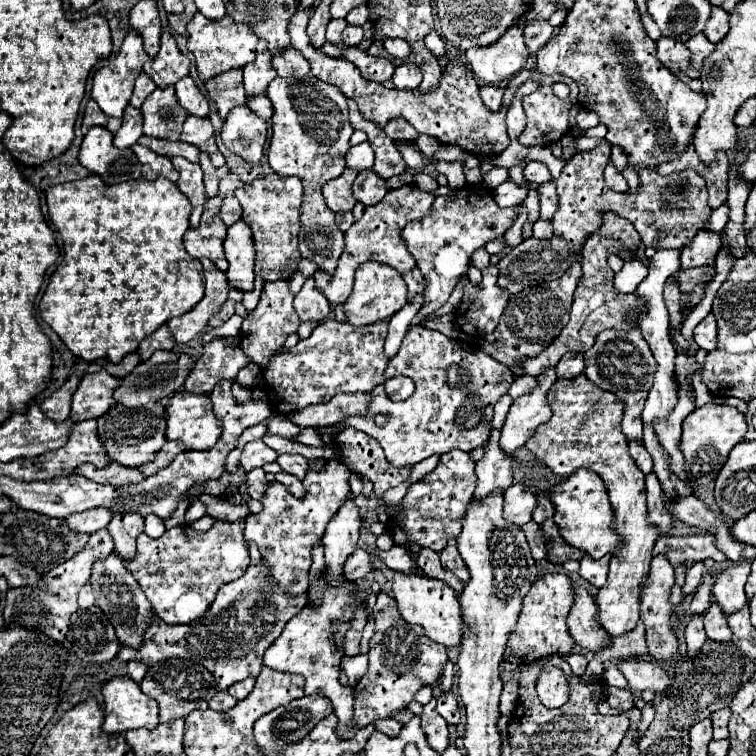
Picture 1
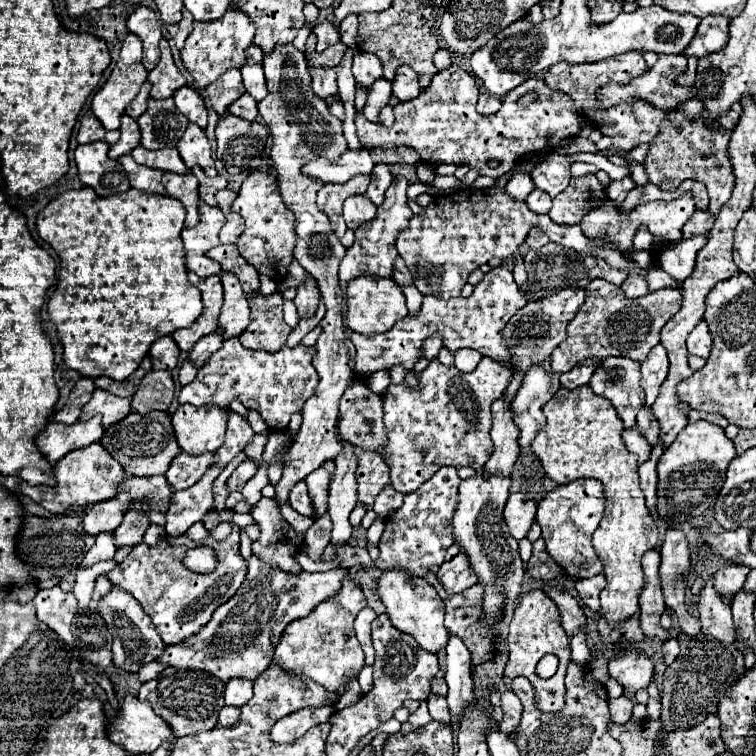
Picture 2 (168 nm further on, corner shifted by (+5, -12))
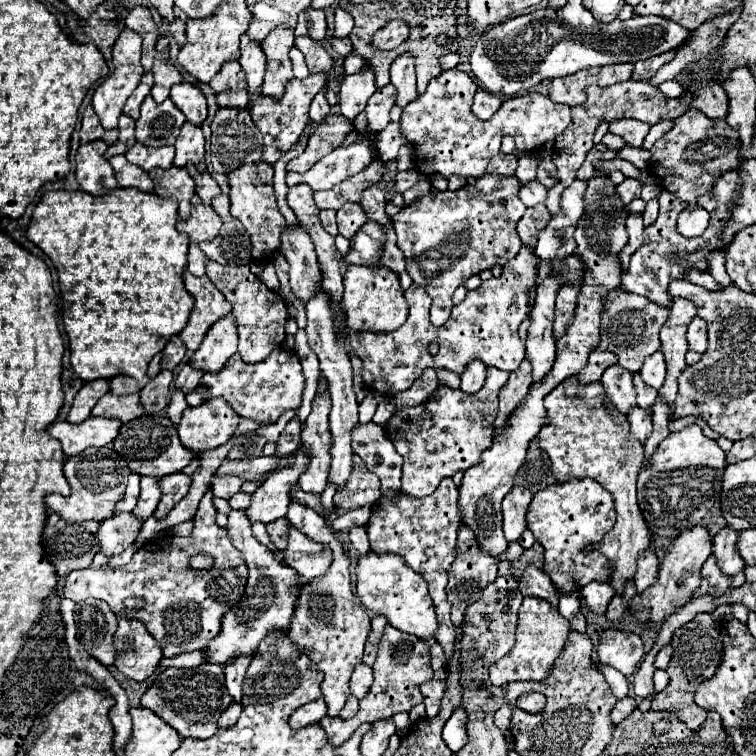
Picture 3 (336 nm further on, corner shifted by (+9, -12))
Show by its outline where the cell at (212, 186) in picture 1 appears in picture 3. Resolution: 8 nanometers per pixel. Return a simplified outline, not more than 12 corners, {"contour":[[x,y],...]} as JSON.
{"contour":[[195,164],[187,172],[197,184],[197,194],[205,206],[221,192],[209,172],[199,172]]}

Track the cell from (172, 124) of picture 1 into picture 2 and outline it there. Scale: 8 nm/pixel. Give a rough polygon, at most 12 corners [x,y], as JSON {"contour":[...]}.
{"contour":[[149,98],[141,146],[175,148],[189,120],[173,98]]}

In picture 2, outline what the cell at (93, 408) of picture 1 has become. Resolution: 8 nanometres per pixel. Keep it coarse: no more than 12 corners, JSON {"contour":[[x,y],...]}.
{"contour":[[97,388],[79,420],[101,414],[103,424],[123,420],[131,398],[119,398]]}

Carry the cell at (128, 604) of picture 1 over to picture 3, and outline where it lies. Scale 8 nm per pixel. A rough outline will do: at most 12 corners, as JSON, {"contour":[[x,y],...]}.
{"contour":[[119,616],[115,666],[131,680],[163,658],[145,624]]}

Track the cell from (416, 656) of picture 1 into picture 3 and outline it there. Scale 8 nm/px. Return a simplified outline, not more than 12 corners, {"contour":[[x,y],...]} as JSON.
{"contour":[[387,624],[369,694],[351,720],[325,716],[331,746],[363,722],[409,712],[433,678],[429,646]]}

